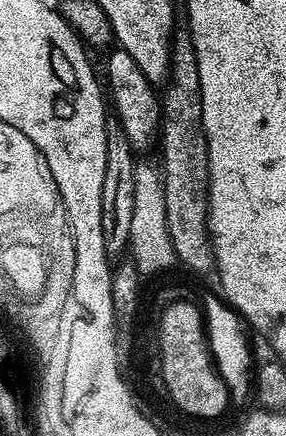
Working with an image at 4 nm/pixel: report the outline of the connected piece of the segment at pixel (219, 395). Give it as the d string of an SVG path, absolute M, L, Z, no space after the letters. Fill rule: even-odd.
M181 301L178 307L167 311L163 322L163 347L167 354L165 377L178 401L187 407L183 415L199 419L217 418L229 404L229 392L205 338L205 316L198 302Z

